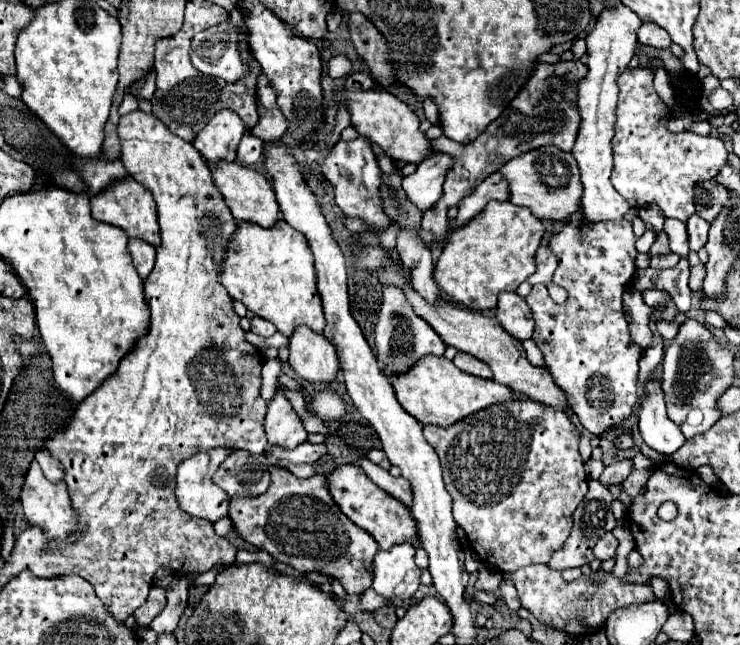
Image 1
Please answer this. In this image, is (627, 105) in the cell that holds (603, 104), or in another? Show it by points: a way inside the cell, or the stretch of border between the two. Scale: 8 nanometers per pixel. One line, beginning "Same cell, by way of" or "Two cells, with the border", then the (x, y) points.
Two cells, with the border (629, 68), (623, 74), (620, 74), (617, 81), (619, 100), (616, 110), (615, 134), (611, 143), (613, 148), (612, 184)

